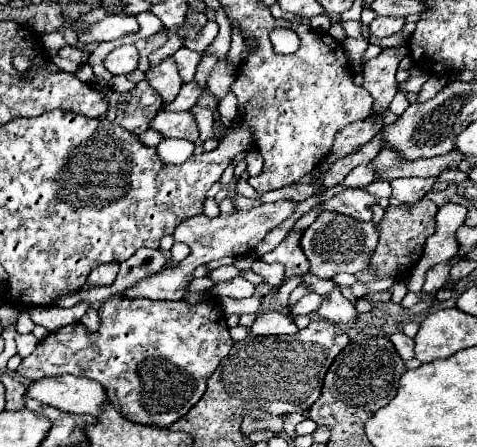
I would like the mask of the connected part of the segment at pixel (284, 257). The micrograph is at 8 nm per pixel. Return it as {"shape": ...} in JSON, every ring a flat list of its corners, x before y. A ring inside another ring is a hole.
{"shape":[[289,233,271,253,263,255,261,261,265,263,281,263,285,267,285,279,307,273,309,261,305,259,301,245,299,245,301,233]]}

